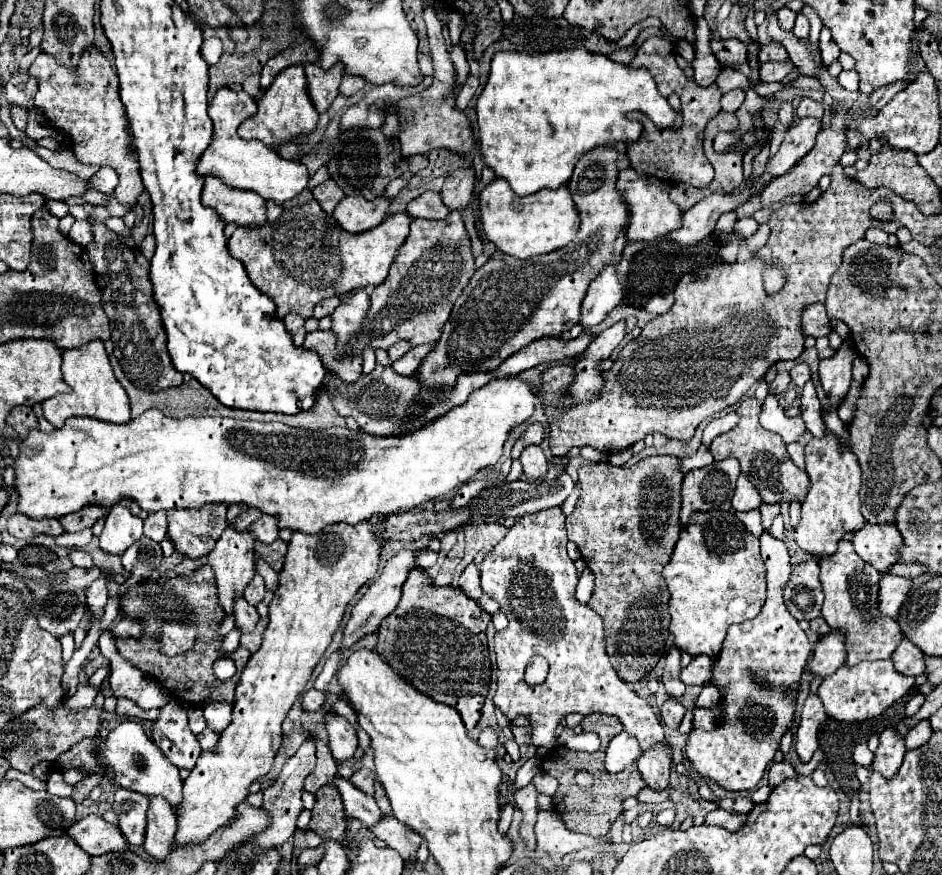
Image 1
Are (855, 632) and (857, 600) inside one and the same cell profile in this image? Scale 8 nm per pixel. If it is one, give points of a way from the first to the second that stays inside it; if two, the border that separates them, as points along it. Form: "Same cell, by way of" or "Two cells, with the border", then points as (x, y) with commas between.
Same cell, by way of (857, 616)

